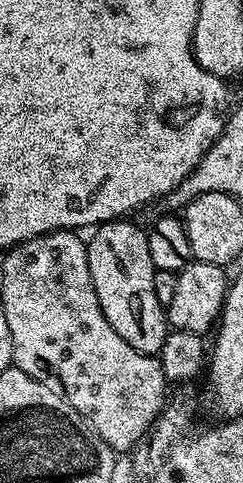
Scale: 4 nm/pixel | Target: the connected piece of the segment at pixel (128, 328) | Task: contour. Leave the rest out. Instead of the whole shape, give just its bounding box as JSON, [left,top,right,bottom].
[87,221,170,356]

